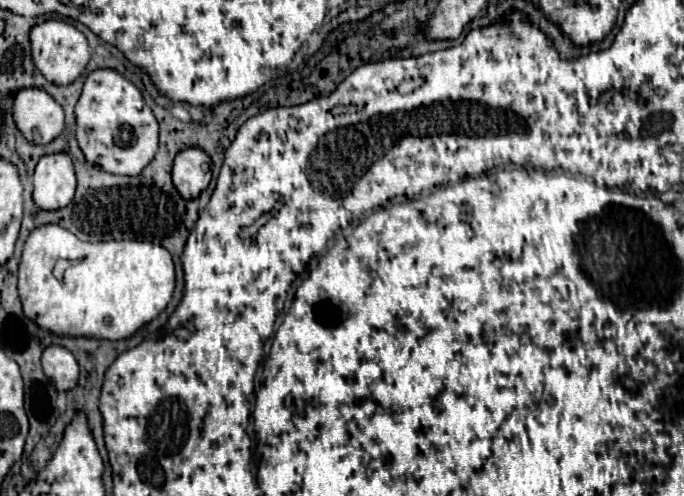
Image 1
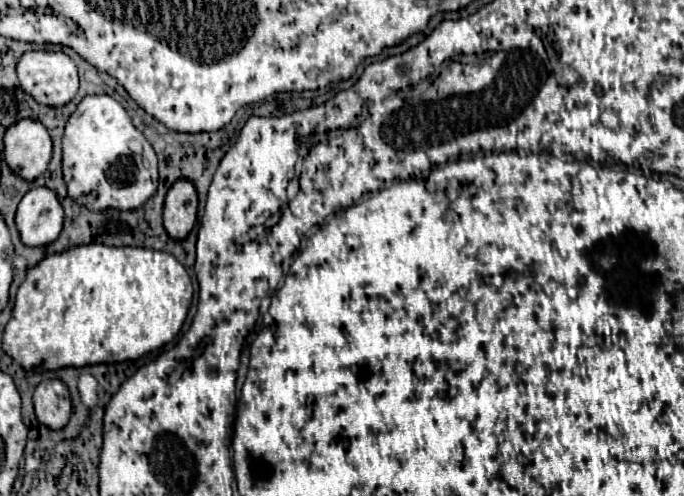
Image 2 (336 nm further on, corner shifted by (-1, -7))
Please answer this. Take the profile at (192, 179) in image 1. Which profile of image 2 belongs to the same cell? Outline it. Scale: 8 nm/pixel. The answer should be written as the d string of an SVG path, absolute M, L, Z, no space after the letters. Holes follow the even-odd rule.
M189 179L175 181L165 197L163 223L167 233L183 241L197 221L197 191Z

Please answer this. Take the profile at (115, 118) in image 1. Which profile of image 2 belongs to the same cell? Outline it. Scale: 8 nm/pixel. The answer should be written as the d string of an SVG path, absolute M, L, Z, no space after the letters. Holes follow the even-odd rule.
M87 95L77 105L75 113L69 117L69 121L65 125L65 133L63 133L63 179L67 183L69 197L73 201L77 201L79 205L85 205L91 211L101 211L101 209L107 209L107 207L111 207L111 209L137 209L137 207L141 207L157 191L157 155L155 155L151 143L147 141L147 137L133 125L131 115L123 109L123 105L117 99L113 99L111 95Z

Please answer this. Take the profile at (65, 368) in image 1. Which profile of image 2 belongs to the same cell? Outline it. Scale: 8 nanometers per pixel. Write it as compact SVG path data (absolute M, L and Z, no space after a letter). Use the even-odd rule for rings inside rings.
M47 379L33 393L37 421L49 429L63 429L71 415L69 389L61 379Z

